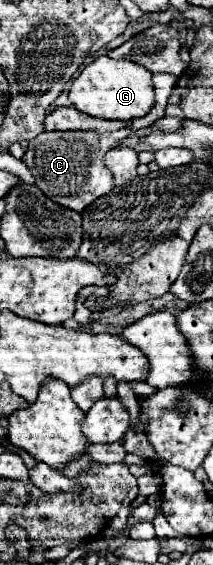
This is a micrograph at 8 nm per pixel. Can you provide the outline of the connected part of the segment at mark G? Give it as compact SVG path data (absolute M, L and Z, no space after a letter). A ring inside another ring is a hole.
M98 57L90 65L86 65L80 77L72 81L68 97L70 103L86 115L100 119L120 119L120 121L144 117L156 103L152 73L146 67L140 67L128 59L110 59L110 57Z

